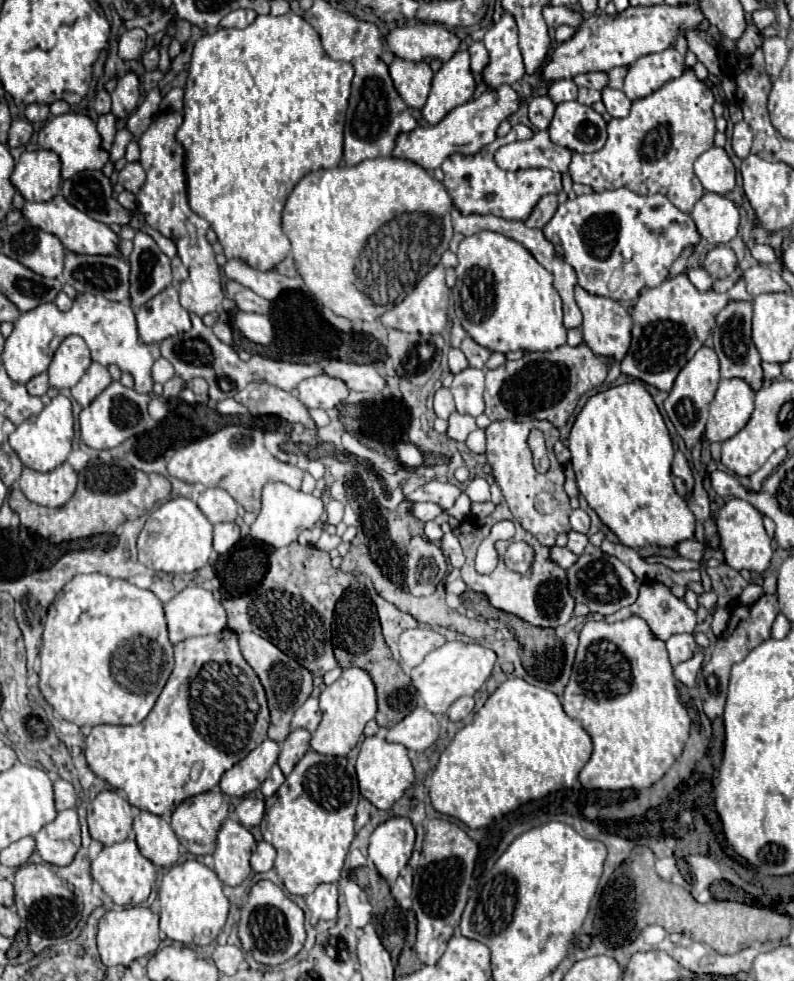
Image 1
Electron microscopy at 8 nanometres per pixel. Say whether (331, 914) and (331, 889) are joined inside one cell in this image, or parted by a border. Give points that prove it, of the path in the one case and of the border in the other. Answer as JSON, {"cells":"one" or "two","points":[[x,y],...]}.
{"cells":"one","points":[[330,902]]}

